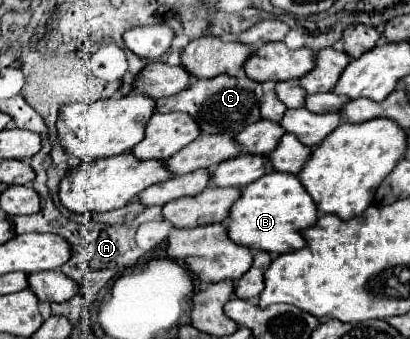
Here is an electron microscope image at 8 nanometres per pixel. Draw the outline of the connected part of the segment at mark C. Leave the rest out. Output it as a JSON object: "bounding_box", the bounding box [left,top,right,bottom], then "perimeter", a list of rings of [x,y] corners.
{"bounding_box":[155,73,263,135],"perimeter":[[[243,73],[237,77],[231,75],[217,75],[213,79],[193,79],[189,83],[189,89],[183,89],[181,93],[165,99],[155,101],[155,111],[159,113],[169,113],[169,111],[179,111],[191,115],[201,133],[229,133],[235,135],[239,133],[245,125],[251,125],[261,119],[259,115],[259,101],[261,101],[263,89],[261,83],[245,77]]]}

